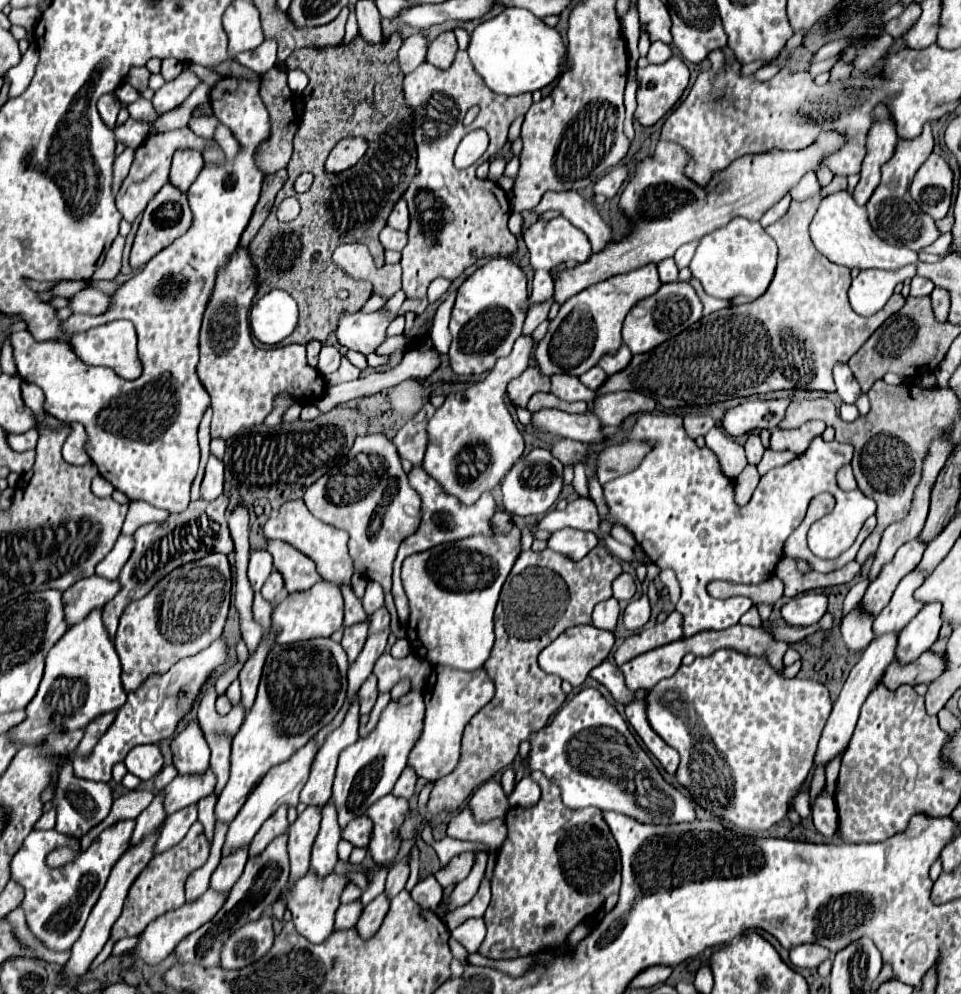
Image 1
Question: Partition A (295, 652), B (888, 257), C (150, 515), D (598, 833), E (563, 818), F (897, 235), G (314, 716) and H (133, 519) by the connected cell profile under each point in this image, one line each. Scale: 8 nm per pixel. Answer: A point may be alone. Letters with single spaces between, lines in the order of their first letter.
A G
B
C H
D E
F

